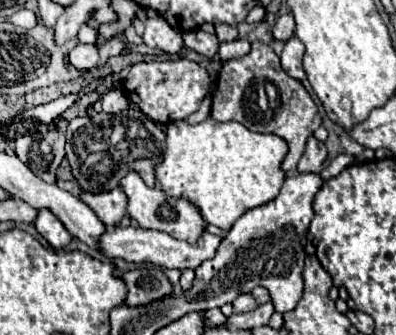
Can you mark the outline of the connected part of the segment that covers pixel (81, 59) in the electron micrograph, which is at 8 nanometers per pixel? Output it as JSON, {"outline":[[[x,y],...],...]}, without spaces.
{"outline":[[[75,45],[69,53],[71,65],[79,71],[91,71],[97,67],[99,61],[99,53],[95,49],[95,45]]]}

